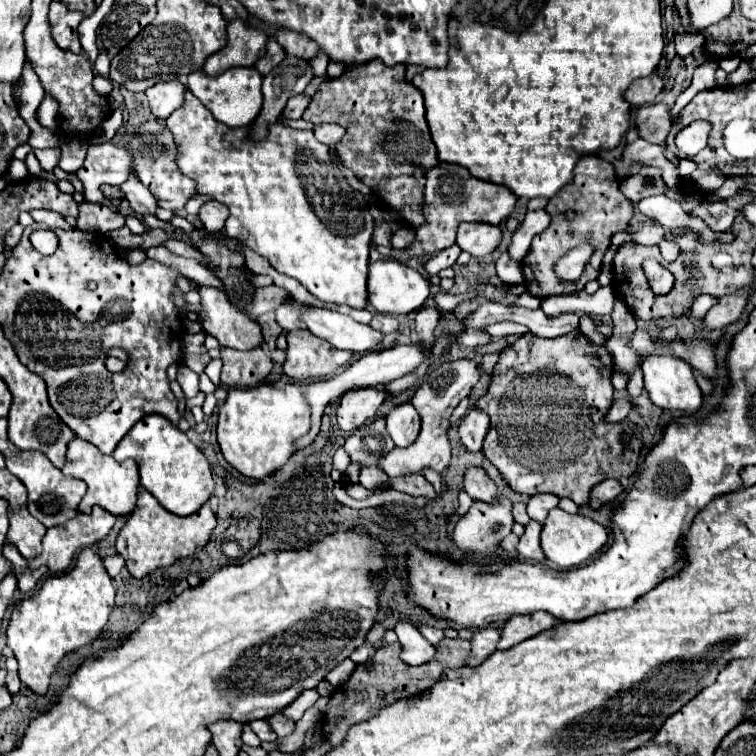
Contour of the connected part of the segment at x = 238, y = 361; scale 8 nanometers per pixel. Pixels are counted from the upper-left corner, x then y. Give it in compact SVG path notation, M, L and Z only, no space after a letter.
M222 348L220 358L224 362L222 384L230 388L258 386L264 382L264 378L272 372L274 366L264 348L252 348L252 352Z

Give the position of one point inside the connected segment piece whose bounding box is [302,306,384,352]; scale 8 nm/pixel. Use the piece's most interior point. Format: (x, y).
(341, 331)

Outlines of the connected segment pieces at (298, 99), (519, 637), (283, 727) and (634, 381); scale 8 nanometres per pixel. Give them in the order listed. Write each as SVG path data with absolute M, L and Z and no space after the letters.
M296 94L296 96L292 96L292 98L288 100L282 116L284 116L284 118L300 118L300 116L304 114L304 108L308 108L310 100L312 100L312 98L306 96L306 94Z
M534 612L534 614L528 614L528 616L512 616L500 632L498 650L512 648L512 646L516 646L516 644L556 626L556 624L558 622L548 612Z
M276 712L276 716L272 716L272 718L268 716L266 720L270 722L270 726L274 728L274 732L276 732L280 738L282 738L282 736L288 736L288 734L294 730L294 722L288 720L282 712Z
M640 366L636 368L636 372L631 375L631 378L627 385L627 390L630 397L638 397L644 390L644 386L642 386L642 370L640 370Z

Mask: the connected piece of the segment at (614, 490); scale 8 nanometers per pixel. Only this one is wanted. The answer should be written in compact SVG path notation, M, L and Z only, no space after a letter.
M604 480L604 482L596 484L596 488L592 488L592 496L590 496L588 506L592 510L598 510L602 504L614 500L622 490L624 488L622 488L622 484L618 480Z

